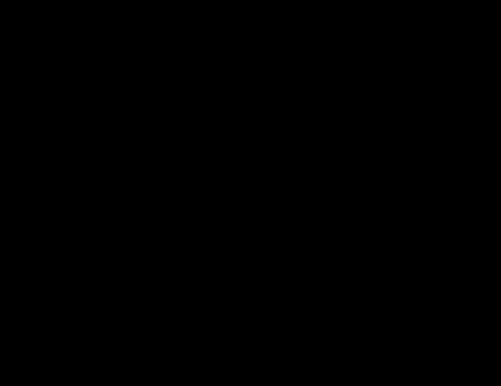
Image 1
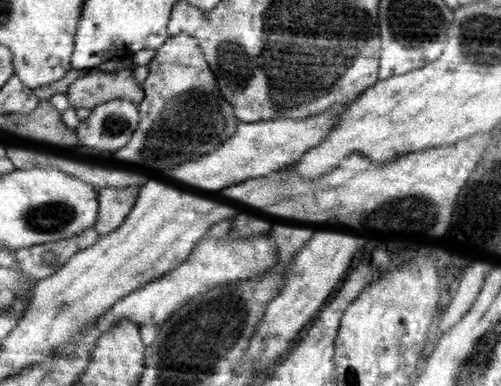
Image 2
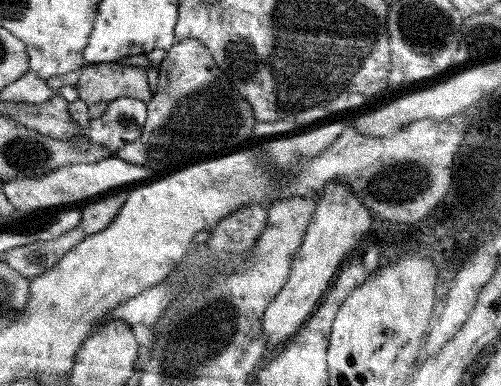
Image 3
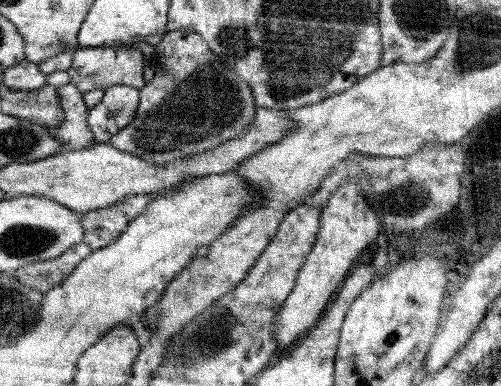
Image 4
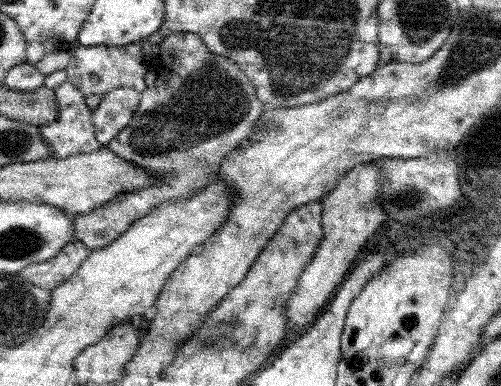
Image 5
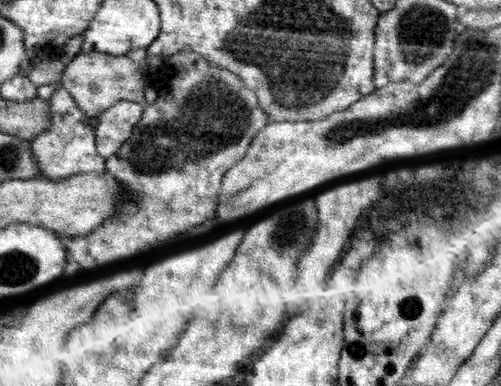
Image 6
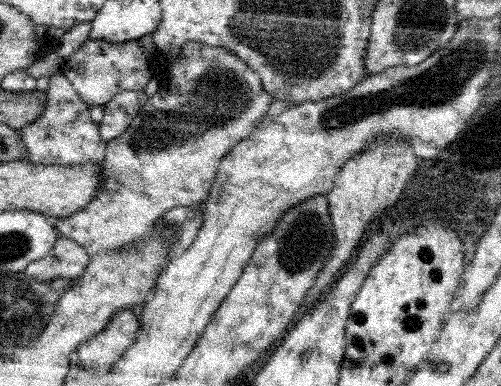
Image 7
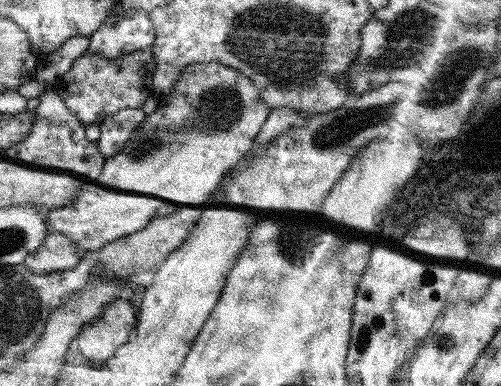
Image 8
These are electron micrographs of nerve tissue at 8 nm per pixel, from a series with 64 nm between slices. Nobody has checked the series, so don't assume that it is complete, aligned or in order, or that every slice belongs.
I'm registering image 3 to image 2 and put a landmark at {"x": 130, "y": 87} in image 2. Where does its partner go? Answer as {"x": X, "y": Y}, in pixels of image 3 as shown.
{"x": 141, "y": 84}

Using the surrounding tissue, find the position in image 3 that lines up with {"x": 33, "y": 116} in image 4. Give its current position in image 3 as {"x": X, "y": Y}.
{"x": 38, "y": 128}

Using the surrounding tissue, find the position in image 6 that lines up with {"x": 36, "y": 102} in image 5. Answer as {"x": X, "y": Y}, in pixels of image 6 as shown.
{"x": 34, "y": 113}

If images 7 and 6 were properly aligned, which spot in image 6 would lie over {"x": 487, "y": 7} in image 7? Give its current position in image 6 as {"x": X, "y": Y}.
{"x": 487, "y": 21}

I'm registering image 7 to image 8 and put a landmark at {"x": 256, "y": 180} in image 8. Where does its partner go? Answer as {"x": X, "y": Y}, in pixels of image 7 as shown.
{"x": 262, "y": 162}

